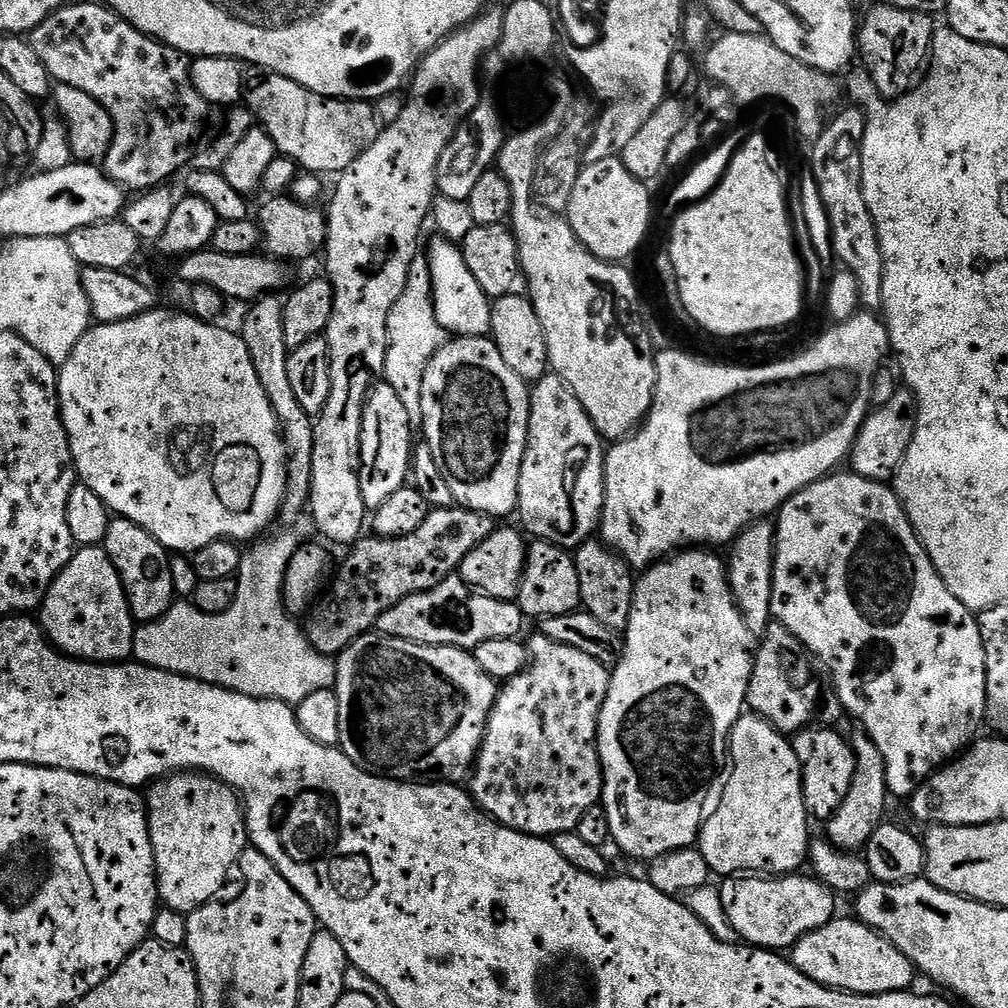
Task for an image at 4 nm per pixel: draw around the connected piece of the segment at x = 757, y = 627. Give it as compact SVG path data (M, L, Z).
M771 519L756 521L748 528L743 528L727 549L726 567L728 570L728 585L732 591L738 610L744 615L746 626L753 633L760 634L767 629L772 615L772 575L774 574L774 554L776 553L776 526Z

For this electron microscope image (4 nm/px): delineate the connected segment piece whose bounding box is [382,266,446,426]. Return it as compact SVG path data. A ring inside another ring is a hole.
M413 266L406 278L406 290L402 298L394 302L388 319L388 349L382 373L383 383L394 386L394 394L402 401L406 414L410 414L413 426L423 425L422 418L422 378L426 366L441 346L446 342L445 330L438 324L434 308L431 272L427 266Z

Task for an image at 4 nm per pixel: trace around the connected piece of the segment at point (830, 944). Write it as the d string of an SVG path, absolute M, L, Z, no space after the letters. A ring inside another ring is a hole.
M837 918L806 934L792 945L790 963L814 982L842 992L854 992L857 996L903 992L913 987L912 979L918 976L910 958L898 946L855 918Z

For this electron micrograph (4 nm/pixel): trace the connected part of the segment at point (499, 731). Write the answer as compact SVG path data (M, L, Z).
M533 634L529 640L526 640L526 647L528 649L527 666L518 675L503 681L502 687L497 691L496 704L490 710L484 740L480 743L480 753L477 754L475 765L470 773L470 785L472 784L470 795L483 812L487 812L492 819L505 824L507 828L513 828L515 832L525 832L528 836L551 838L563 832L575 832L582 814L586 814L586 810L590 810L595 804L601 803L604 794L604 771L600 765L596 739L598 738L598 718L608 693L610 668L598 658L590 658L590 654L582 650L574 650L574 646L562 646L562 642L554 642L554 638L546 638L539 634Z

